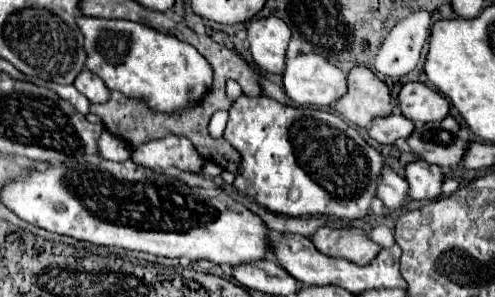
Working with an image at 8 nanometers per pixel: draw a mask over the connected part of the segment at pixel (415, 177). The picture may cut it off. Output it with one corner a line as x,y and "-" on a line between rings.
416,160
406,166
406,180
410,184
410,198
414,200
436,200
442,196
444,170
436,164
426,164
424,160

